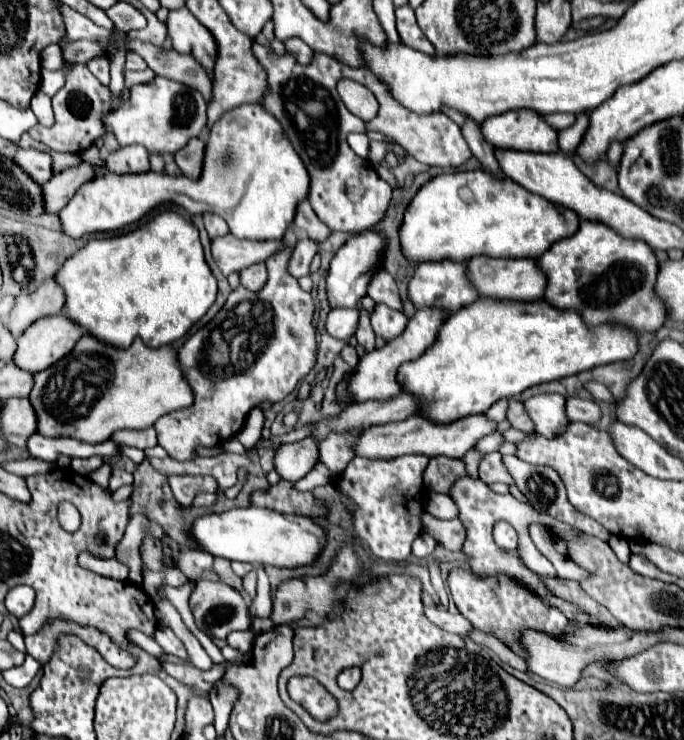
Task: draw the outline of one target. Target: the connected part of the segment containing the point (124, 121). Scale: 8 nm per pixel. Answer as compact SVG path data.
M155 76L153 82L135 84L131 88L131 98L123 102L117 110L111 110L103 116L105 132L113 134L119 146L143 146L147 154L173 156L177 150L187 146L195 136L201 136L207 124L205 116L207 104L203 96L189 86L183 86L175 80Z

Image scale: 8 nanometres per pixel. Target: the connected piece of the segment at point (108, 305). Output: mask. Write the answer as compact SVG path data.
M161 212L143 228L123 236L95 238L87 242L77 254L63 262L55 274L55 282L59 282L65 292L65 316L83 326L89 336L115 348L131 346L137 336L141 336L141 340L151 348L161 348L183 338L187 330L209 310L217 296L217 280L203 258L197 228L189 218L175 212Z

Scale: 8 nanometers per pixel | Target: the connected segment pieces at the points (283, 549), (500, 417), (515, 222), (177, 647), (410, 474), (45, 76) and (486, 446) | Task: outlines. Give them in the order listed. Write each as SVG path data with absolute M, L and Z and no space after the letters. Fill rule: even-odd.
M257 506L203 514L195 518L189 528L189 534L199 550L209 552L213 556L279 568L311 564L325 546L325 534L311 518L279 514Z
M501 398L497 404L493 404L493 406L491 406L491 410L487 410L487 412L485 412L485 416L489 416L491 420L495 420L495 422L499 422L499 424L501 424L501 422L505 420L505 414L507 414L507 402L509 402L507 398L505 398L505 400Z
M485 170L453 172L431 178L405 210L399 228L403 256L423 264L431 260L467 262L473 256L539 258L553 242L573 236L579 216L527 192L513 180L499 180Z
M157 626L155 634L153 634L153 640L169 654L175 654L179 656L181 660L187 660L187 650L183 646L183 642L179 638L175 638L175 634L171 634L171 630L167 630L165 626Z
M355 456L343 474L339 474L335 488L339 494L349 498L355 504L353 516L353 532L359 542L365 544L375 556L387 562L405 562L411 556L411 544L413 540L423 534L423 522L419 522L419 514L423 514L423 472L427 468L429 458L427 456L399 456L393 460L369 460Z
M63 62L63 66L55 72L51 72L51 70L41 71L41 90L47 96L53 96L65 84L65 68L67 66L71 66L71 62Z
M495 432L495 434L489 434L483 440L479 440L479 444L475 448L481 450L481 452L485 452L485 454L489 454L489 452L497 452L503 446L503 442L505 442L503 434L501 432Z

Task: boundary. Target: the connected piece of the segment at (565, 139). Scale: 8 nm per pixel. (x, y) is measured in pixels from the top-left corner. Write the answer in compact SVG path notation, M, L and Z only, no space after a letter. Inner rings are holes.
M579 114L577 116L577 122L567 128L567 130L561 130L559 132L559 150L561 152L573 152L575 150L575 144L579 144L585 128L587 128L587 122L589 122L589 116L587 114Z

